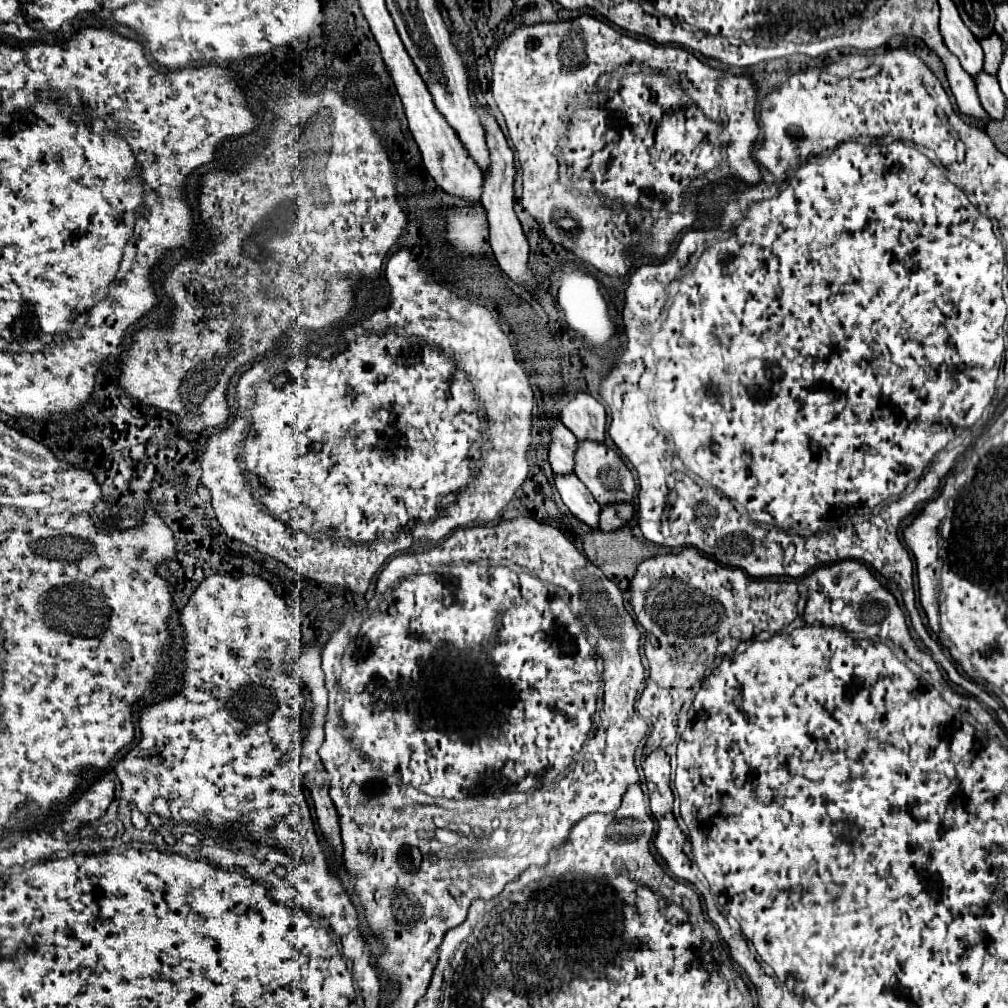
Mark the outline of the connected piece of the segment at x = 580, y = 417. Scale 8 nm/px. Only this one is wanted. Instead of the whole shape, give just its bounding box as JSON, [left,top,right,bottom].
[558,391,606,441]

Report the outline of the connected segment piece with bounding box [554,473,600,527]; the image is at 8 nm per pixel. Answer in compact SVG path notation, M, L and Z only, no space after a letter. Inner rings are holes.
M556 473L554 483L564 505L570 509L572 515L576 515L580 521L584 521L590 527L598 527L600 505L594 501L594 497L584 487L584 483L574 473L566 473L566 475Z

